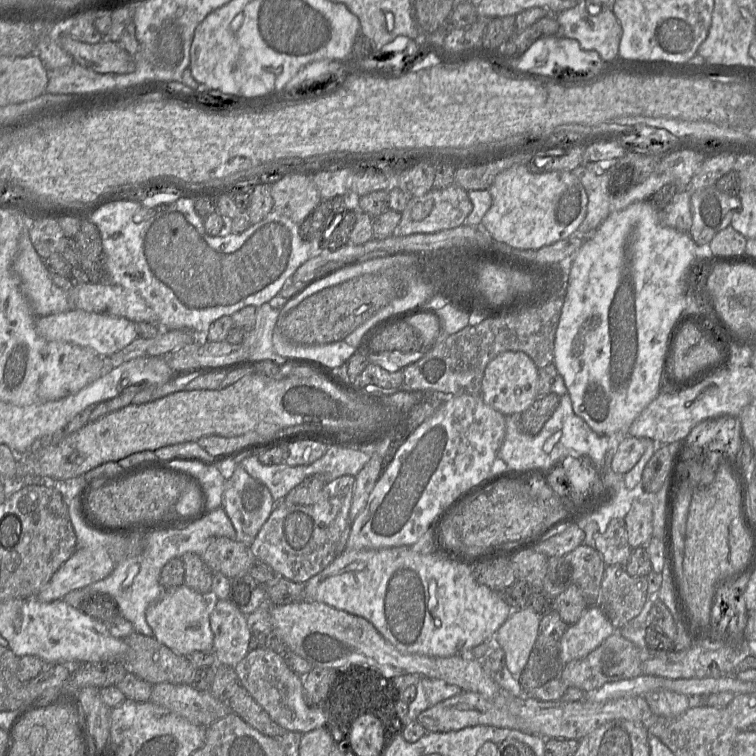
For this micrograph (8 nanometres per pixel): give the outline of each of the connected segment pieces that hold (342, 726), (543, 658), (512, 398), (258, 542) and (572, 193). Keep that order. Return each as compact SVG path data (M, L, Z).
M352 665L352 666L349 666L347 669L337 669L336 678L334 680L334 683L329 691L328 697L325 702L325 712L327 714L327 722L325 724L325 728L330 733L330 735L334 741L334 745L339 748L343 748L343 743L342 743L341 739L344 737L345 734L350 734L350 730L351 730L353 722L358 717L360 717L364 714L373 714L377 718L379 718L383 724L389 725L390 724L390 704L393 704L393 706L395 708L395 703L397 700L399 700L399 697L400 697L400 691L394 686L394 684L392 683L392 679L387 679L384 676L382 676L382 674L376 668L372 668L369 665Z
M554 609L541 617L536 641L519 678L525 693L560 678L564 664L560 659L559 644L567 628Z
M505 351L487 364L481 383L481 398L504 415L521 414L538 398L537 384L538 368L533 360L521 351Z
M343 475L326 482L320 497L311 505L277 502L249 547L251 555L270 565L281 577L305 584L346 549L354 484L354 476Z
M513 165L494 178L488 191L492 204L481 223L493 240L513 248L534 250L567 239L586 217L588 196L571 171L535 174Z

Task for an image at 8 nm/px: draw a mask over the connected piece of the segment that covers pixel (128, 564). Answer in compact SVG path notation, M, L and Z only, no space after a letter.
M222 507L208 512L205 517L184 528L153 531L145 535L146 548L143 552L120 561L109 576L68 593L63 600L79 608L82 601L91 593L107 594L116 601L119 614L133 625L135 632L153 637L153 631L146 621L146 611L165 591L160 583L160 574L164 565L172 558L181 558L188 552L202 556L212 540L217 537L235 540L234 531L233 524Z

